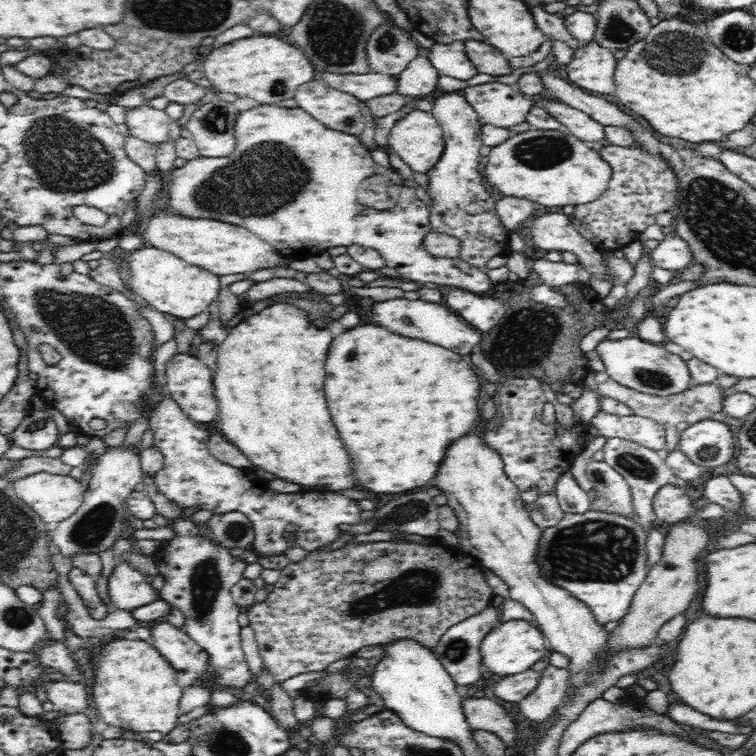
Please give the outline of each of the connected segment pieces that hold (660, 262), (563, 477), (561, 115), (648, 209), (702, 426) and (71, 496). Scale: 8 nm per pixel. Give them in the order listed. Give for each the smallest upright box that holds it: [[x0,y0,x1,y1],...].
[[648,235,691,272],[554,470,594,515],[539,99,605,144],[568,145,679,253],[679,418,734,468],[13,472,84,524]]

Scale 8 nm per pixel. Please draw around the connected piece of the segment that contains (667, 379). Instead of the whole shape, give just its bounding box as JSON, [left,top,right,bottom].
[592,337,688,396]

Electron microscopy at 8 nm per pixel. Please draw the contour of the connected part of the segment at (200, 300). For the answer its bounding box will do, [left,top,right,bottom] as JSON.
[128,248,224,318]

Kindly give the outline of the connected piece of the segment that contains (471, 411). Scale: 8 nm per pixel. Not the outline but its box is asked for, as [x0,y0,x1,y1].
[326,326,486,494]

